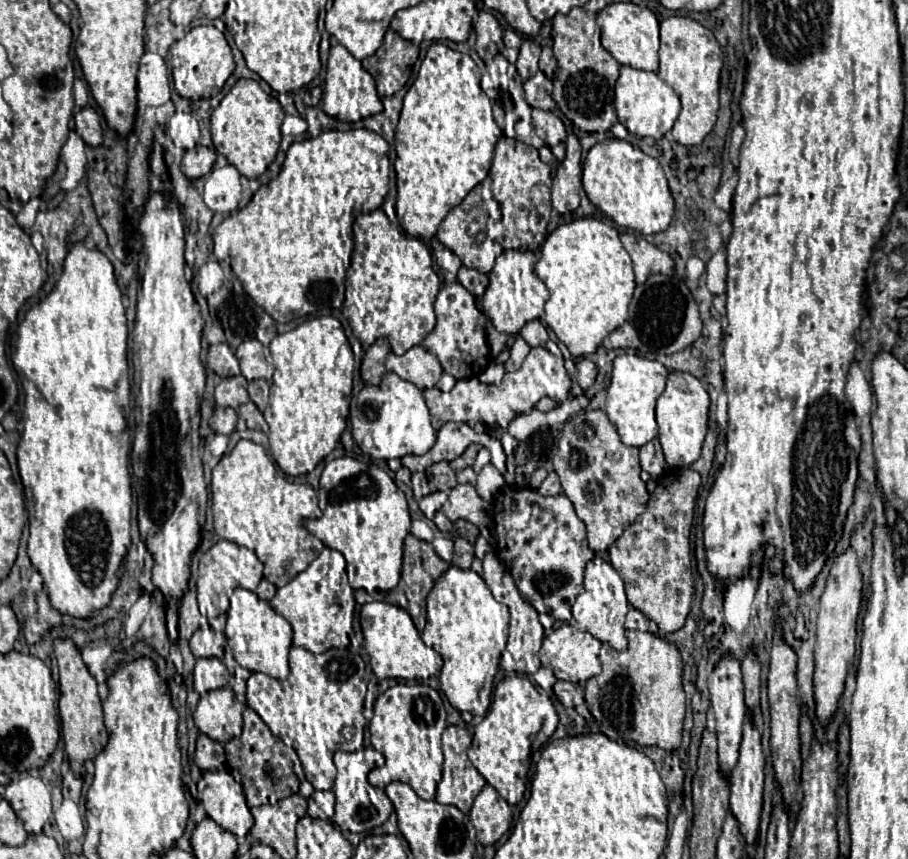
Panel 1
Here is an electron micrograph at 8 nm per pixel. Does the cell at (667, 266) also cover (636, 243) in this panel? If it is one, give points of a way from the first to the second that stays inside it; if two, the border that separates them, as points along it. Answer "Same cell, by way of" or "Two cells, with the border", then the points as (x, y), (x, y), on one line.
Same cell, by way of (651, 254)

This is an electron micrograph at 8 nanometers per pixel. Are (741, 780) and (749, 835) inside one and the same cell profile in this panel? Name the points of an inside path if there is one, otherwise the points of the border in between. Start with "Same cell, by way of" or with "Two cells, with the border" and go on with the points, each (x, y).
Same cell, by way of (745, 805)

